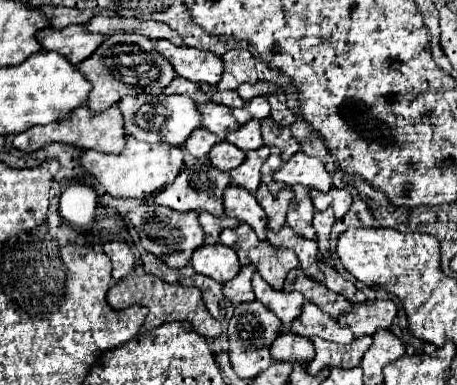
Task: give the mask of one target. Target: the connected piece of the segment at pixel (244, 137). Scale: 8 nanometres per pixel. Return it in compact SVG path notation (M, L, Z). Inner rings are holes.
M249 120L245 126L241 126L239 130L231 130L227 134L227 142L233 142L237 148L241 148L243 152L249 150L257 150L263 146L263 136L261 136L261 122L257 120Z

